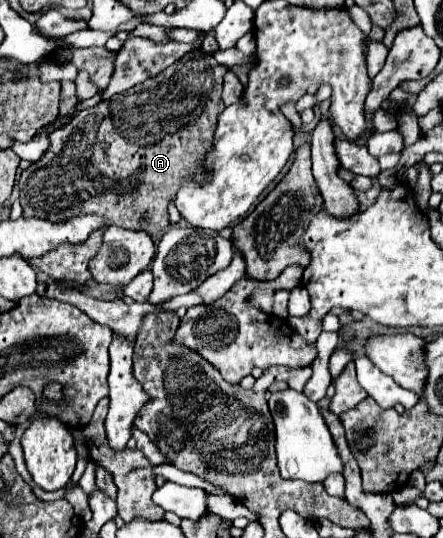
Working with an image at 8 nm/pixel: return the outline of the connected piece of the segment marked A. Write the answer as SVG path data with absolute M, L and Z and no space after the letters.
M194 50L192 56L186 54L186 58L180 58L162 74L78 112L68 124L50 134L46 154L20 174L22 216L66 222L76 216L98 214L106 224L146 230L152 238L162 234L170 226L168 206L180 186L204 178L200 160L214 148L218 116L226 108L222 104L222 78L226 72L228 68L218 64L210 54Z

